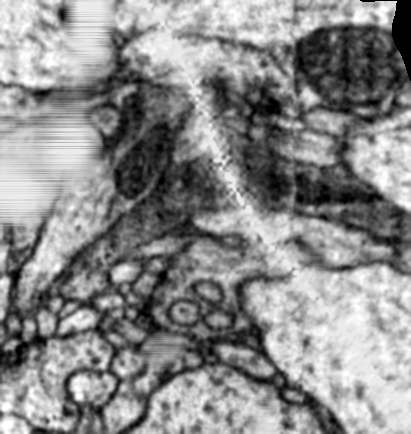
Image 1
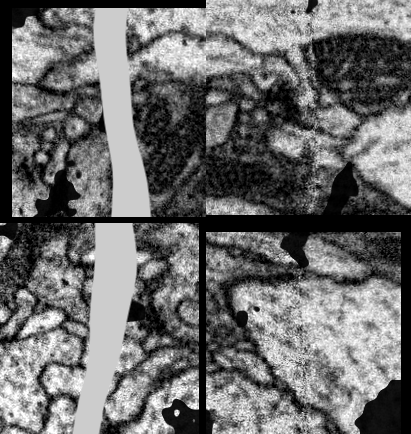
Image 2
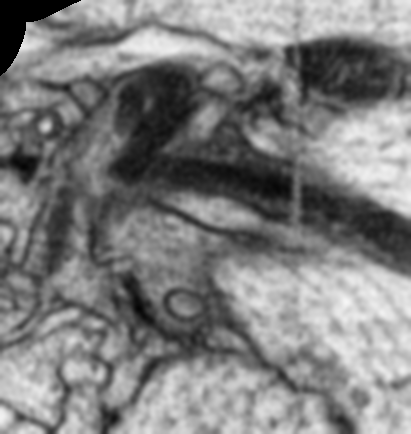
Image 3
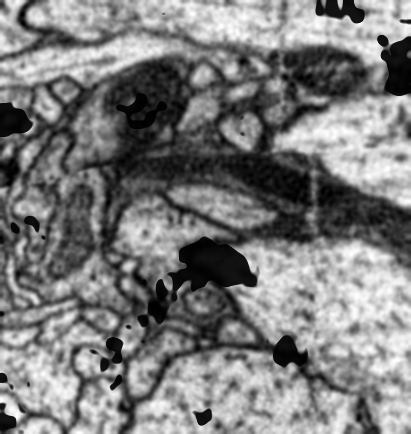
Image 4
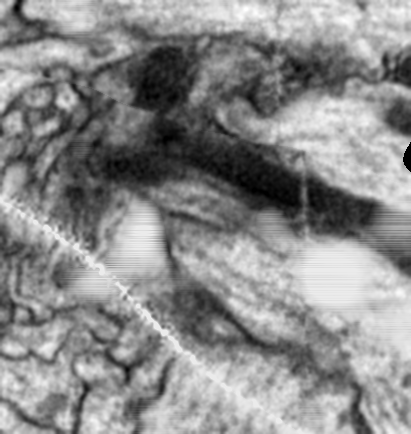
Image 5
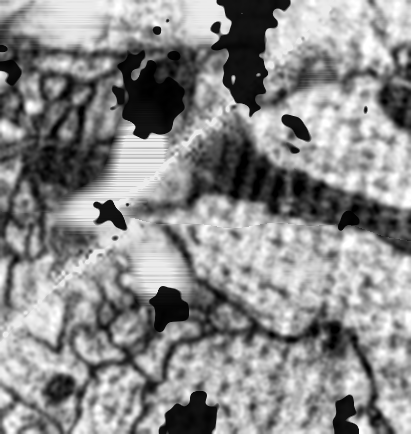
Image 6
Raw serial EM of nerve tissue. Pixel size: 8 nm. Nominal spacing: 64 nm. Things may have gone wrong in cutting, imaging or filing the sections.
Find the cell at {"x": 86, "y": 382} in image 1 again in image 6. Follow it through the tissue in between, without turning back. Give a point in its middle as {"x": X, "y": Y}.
{"x": 96, "y": 348}

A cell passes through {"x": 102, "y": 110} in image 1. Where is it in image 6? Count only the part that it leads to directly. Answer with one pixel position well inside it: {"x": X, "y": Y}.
{"x": 53, "y": 87}

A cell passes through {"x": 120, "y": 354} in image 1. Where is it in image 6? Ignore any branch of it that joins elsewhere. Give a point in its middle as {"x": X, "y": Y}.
{"x": 133, "y": 325}

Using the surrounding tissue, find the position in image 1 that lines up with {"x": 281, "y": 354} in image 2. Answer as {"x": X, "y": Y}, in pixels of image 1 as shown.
{"x": 279, "y": 344}

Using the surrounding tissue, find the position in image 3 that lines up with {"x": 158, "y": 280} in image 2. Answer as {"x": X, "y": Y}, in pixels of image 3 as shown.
{"x": 145, "y": 272}

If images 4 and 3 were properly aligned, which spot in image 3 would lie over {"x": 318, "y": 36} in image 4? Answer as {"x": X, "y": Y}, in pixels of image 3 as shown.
{"x": 335, "y": 34}

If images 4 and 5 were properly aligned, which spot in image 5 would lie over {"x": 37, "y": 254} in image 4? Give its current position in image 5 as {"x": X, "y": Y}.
{"x": 40, "y": 263}

